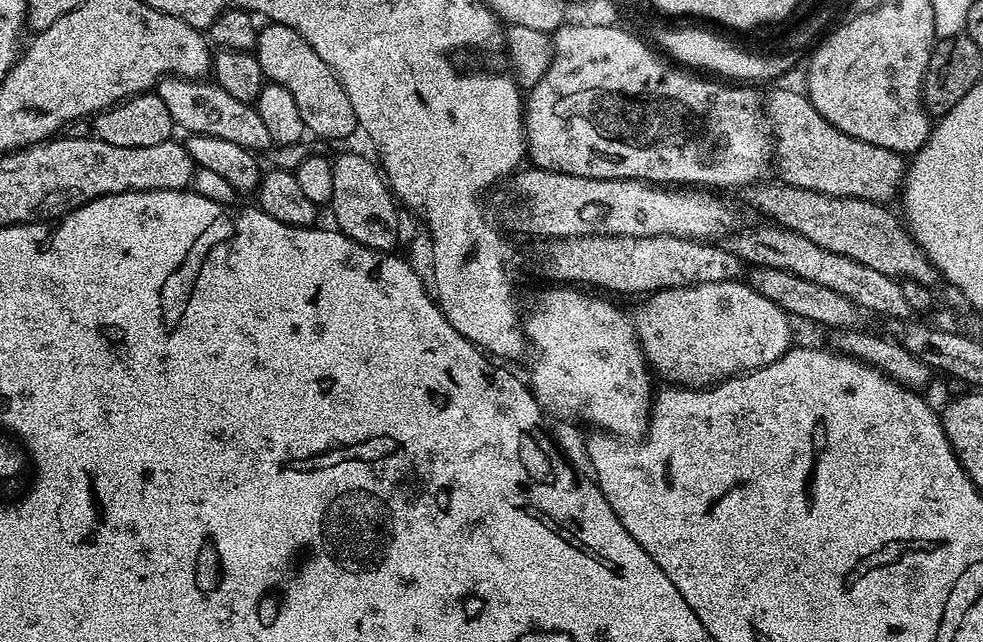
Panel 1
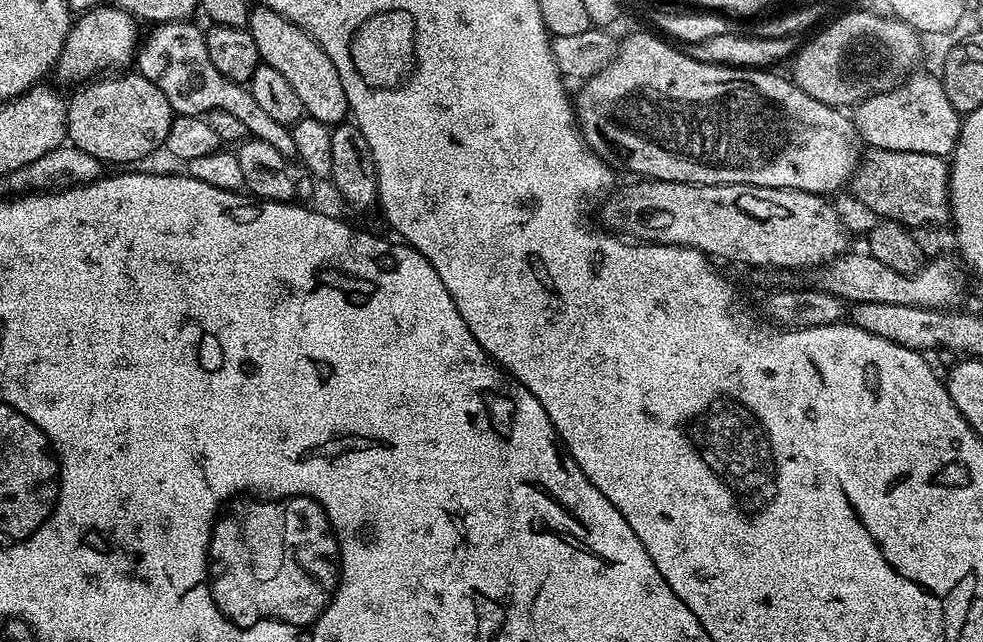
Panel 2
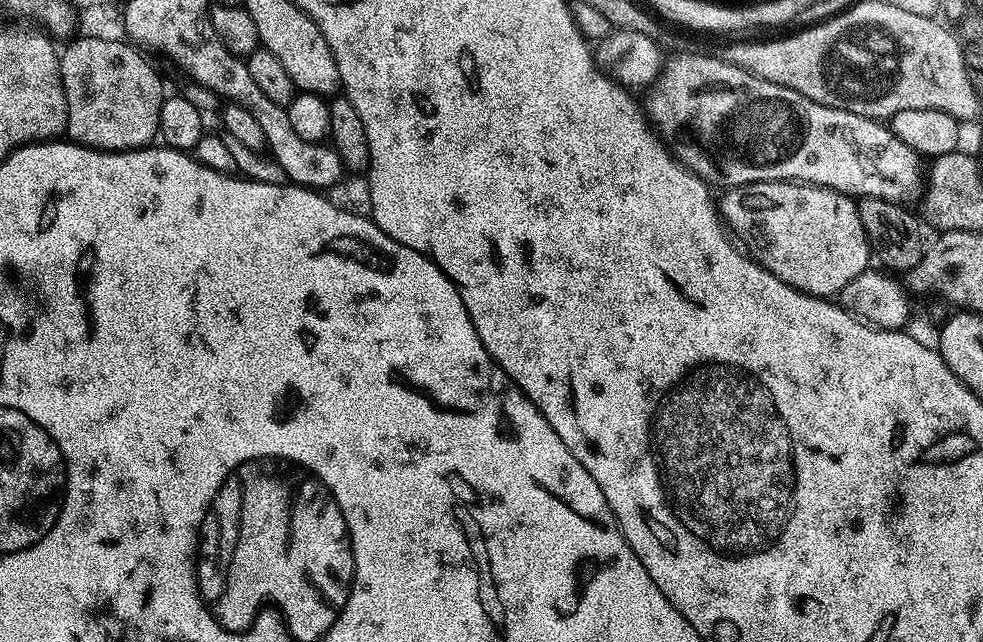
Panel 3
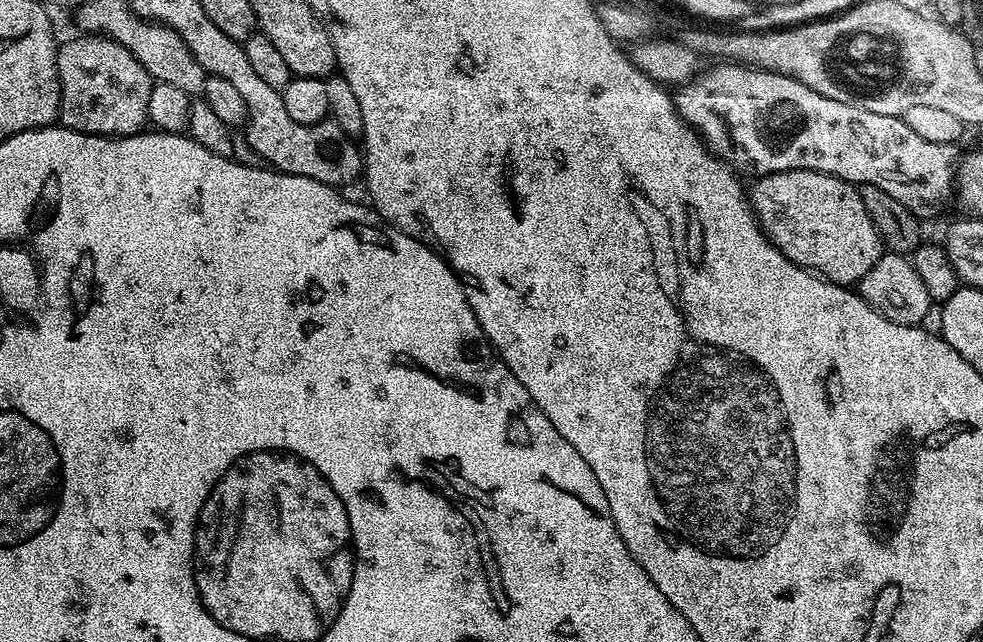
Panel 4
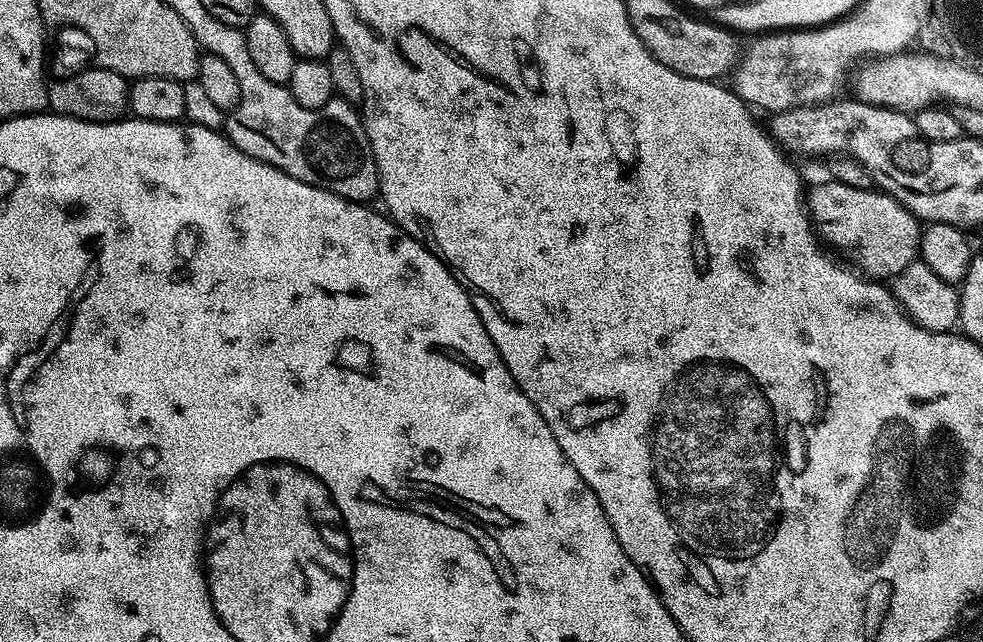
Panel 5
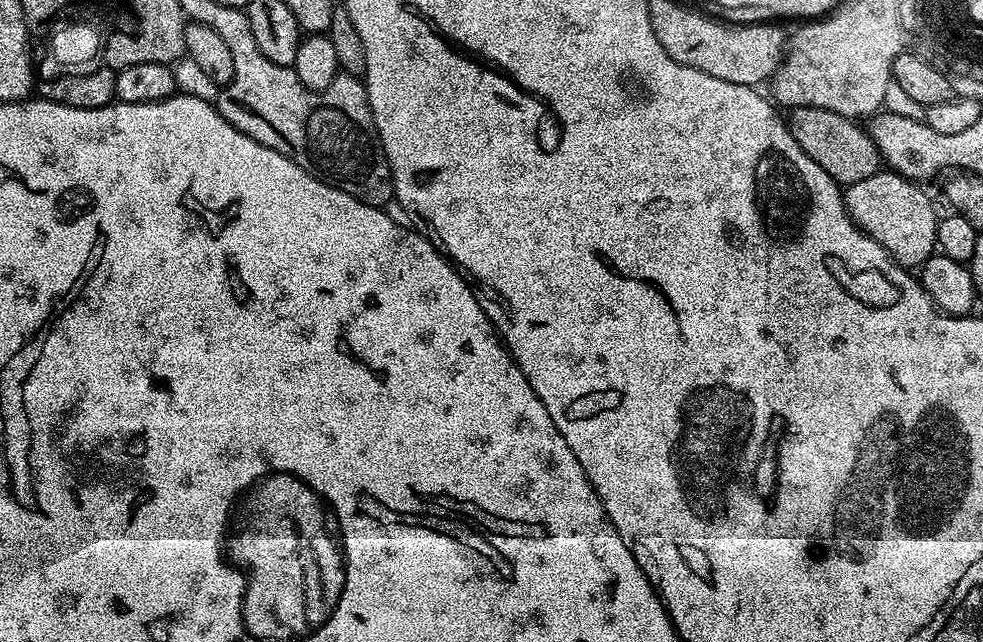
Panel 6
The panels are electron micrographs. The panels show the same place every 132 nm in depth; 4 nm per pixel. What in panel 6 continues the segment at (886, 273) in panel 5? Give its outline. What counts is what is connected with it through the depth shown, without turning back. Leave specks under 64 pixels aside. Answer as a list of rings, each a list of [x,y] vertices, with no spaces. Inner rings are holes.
[[[879,170],[872,177],[856,181],[843,189],[844,204],[856,227],[861,228],[886,249],[903,268],[919,269],[937,251],[938,211],[921,185],[897,172]]]

